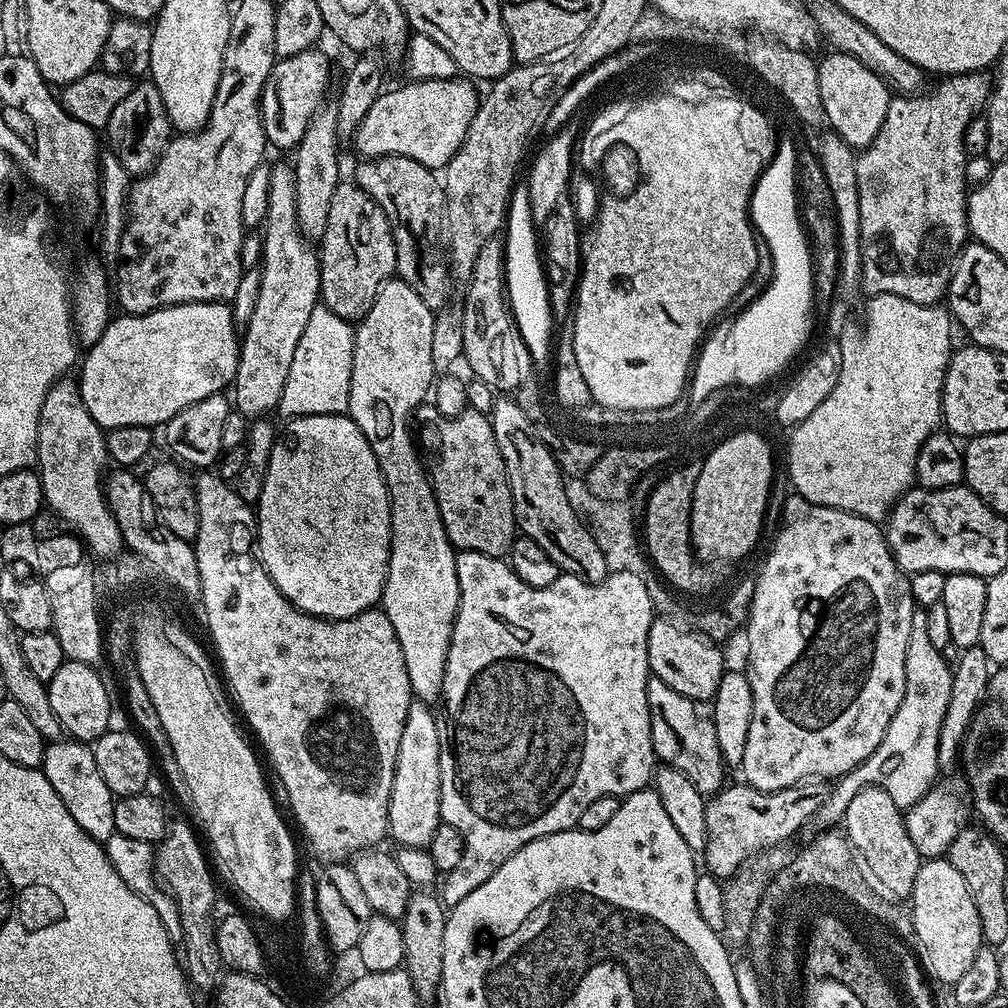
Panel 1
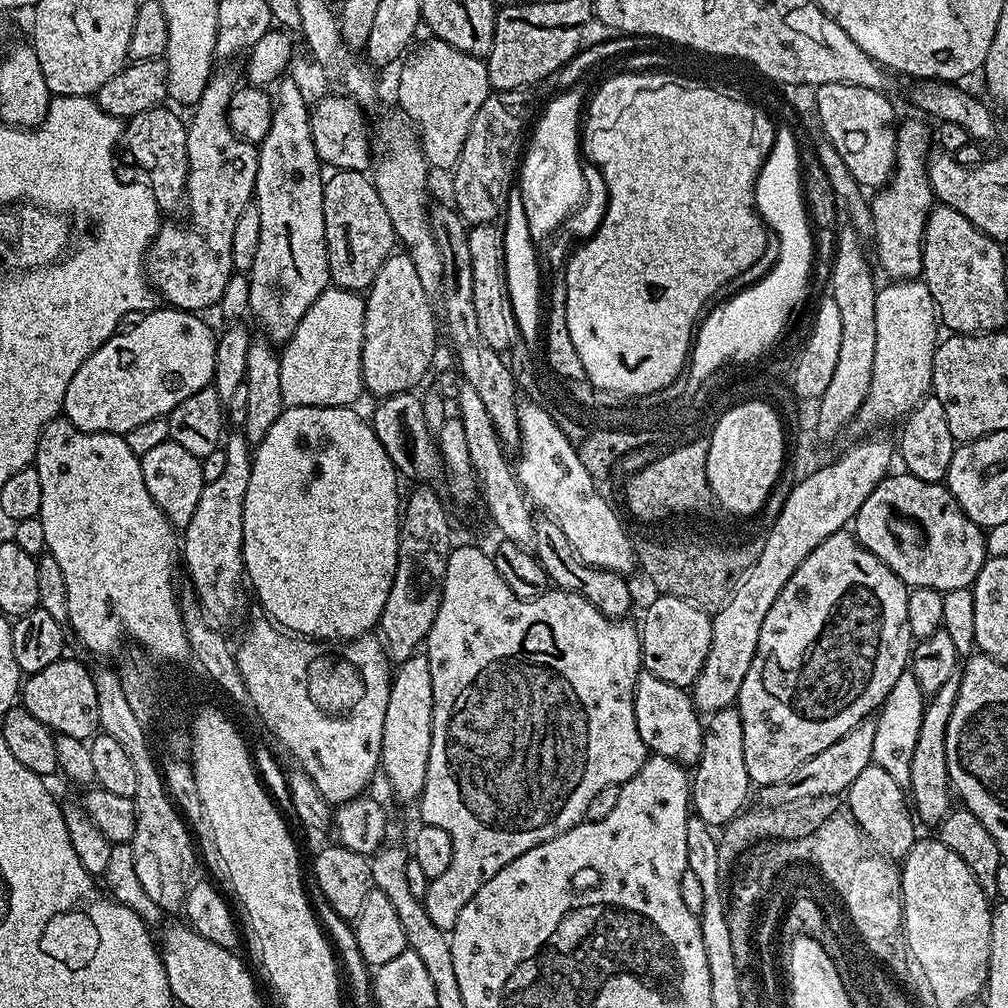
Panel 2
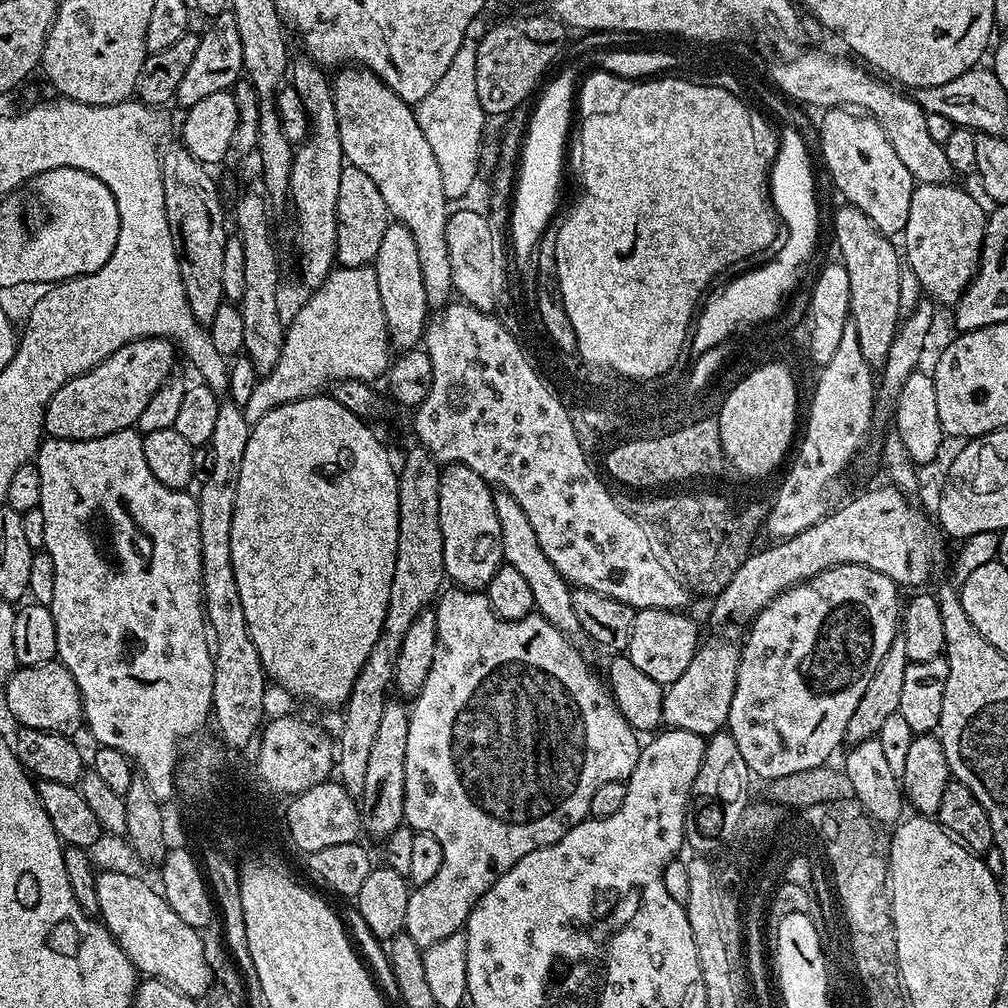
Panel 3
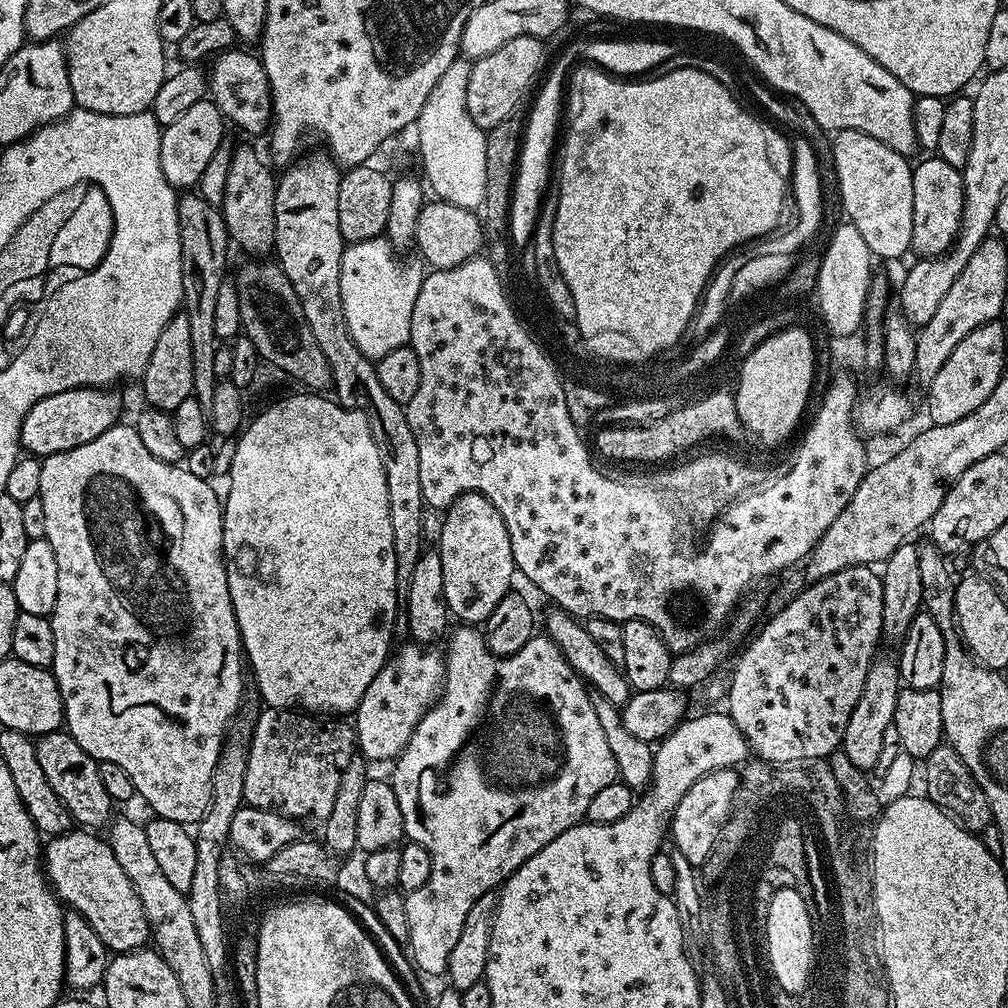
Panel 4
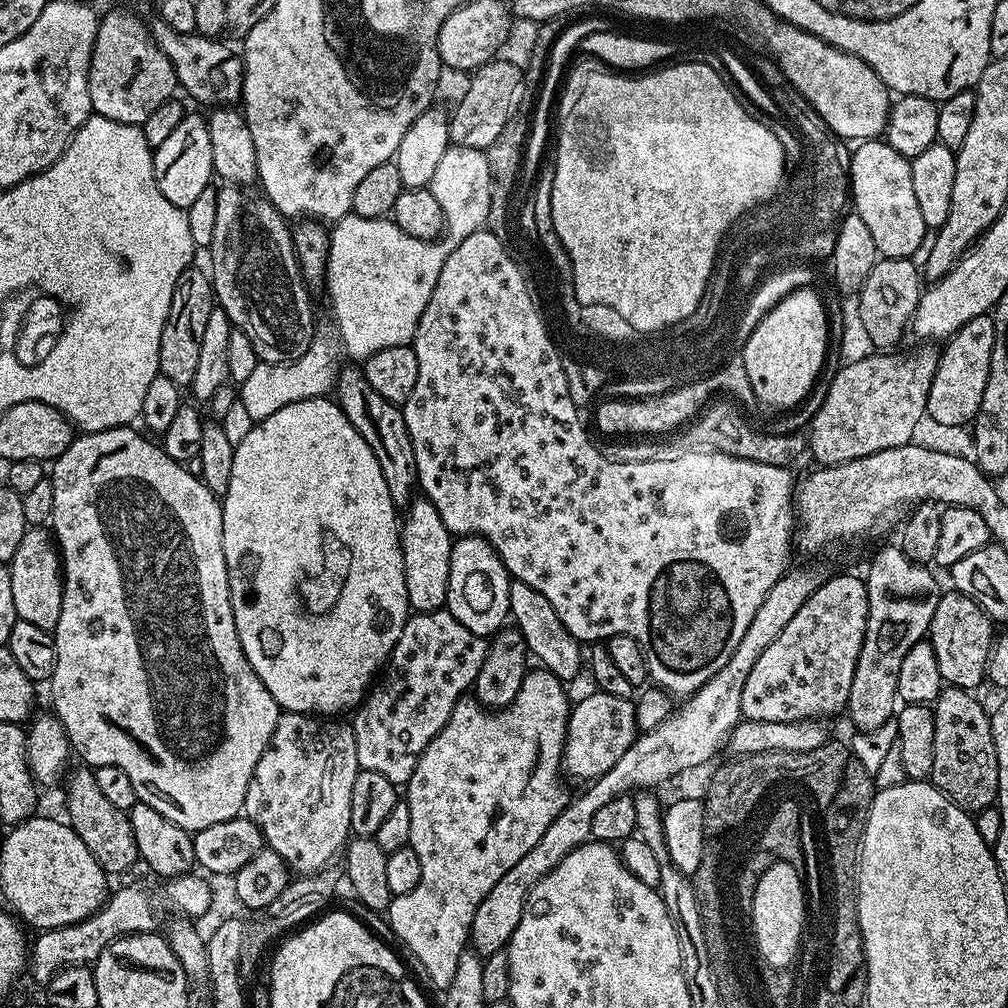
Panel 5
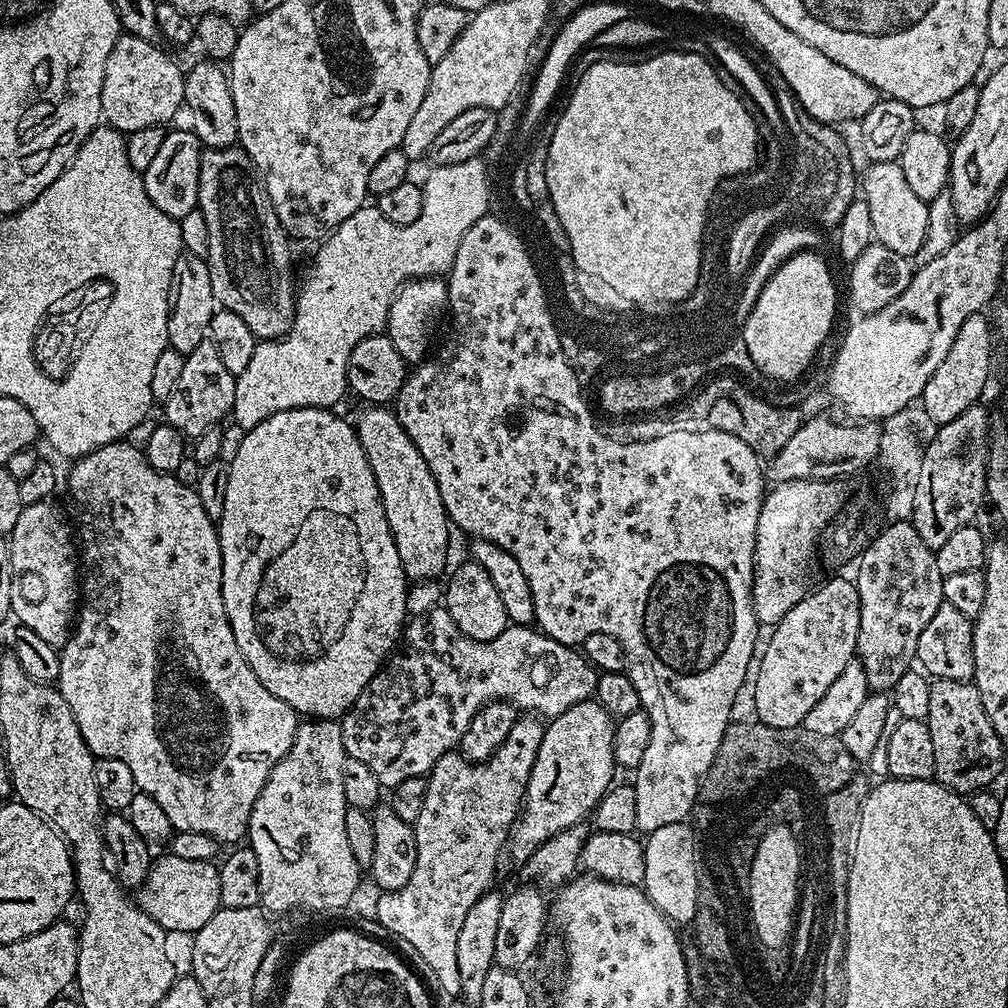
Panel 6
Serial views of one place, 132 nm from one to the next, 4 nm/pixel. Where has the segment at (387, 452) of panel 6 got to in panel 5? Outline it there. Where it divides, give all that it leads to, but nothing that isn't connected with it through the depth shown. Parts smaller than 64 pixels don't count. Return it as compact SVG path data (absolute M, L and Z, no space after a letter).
M413 499L404 513L400 530L400 545L404 555L408 606L413 613L435 612L443 609L448 599L450 550L454 537L446 530L446 522L442 522L438 510L434 510L429 500Z

